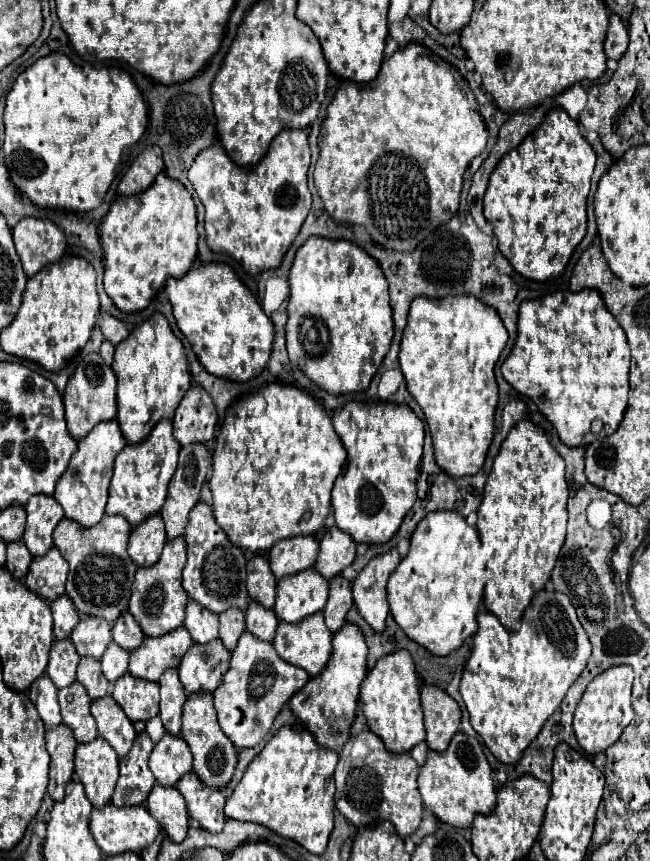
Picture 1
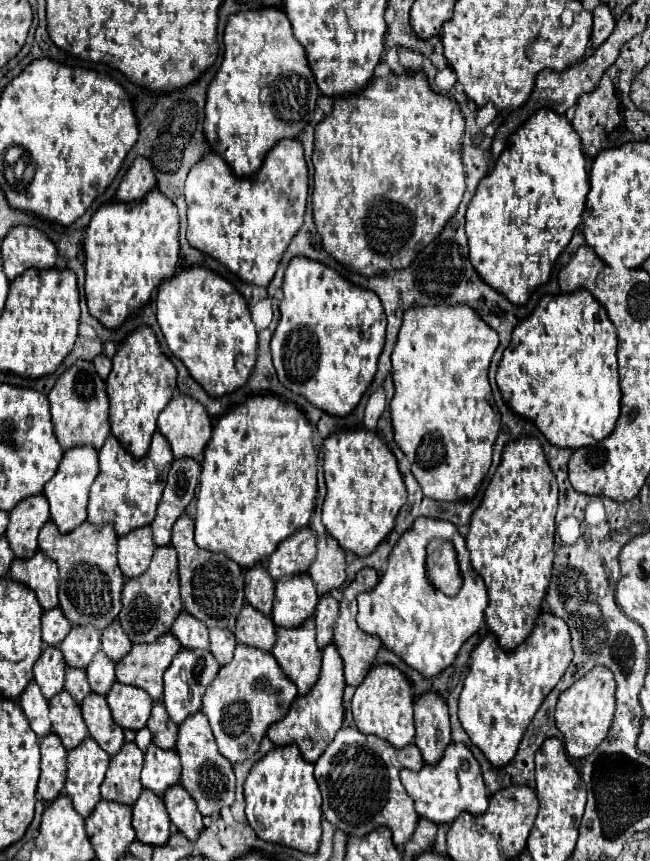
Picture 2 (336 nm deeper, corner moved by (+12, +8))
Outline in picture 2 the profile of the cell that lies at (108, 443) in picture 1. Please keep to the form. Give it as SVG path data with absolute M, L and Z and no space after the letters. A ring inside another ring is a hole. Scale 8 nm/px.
M84 444L84 446L74 446L66 450L56 476L46 482L44 496L50 504L50 518L58 526L58 530L62 530L64 534L74 530L86 520L88 490L92 482L96 480L96 476L98 476L98 450L94 450L92 444Z

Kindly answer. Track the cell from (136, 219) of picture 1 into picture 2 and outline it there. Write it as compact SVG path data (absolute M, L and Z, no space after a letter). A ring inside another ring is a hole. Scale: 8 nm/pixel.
M158 188L150 190L142 200L134 202L106 202L102 204L86 228L84 254L86 254L86 302L90 314L100 320L106 328L118 328L134 310L144 306L150 294L160 286L162 280L176 274L178 256L178 208Z

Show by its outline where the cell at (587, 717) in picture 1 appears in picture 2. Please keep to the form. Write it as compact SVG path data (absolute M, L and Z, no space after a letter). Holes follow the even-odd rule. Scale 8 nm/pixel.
M592 668L584 678L572 684L556 704L556 726L564 736L566 752L572 758L584 758L596 750L596 746L606 738L608 728L614 718L614 692L616 680L608 668Z

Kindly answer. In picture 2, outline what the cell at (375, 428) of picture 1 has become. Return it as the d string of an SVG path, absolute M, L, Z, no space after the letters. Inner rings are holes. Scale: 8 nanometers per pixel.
M366 428L334 432L324 440L326 498L322 522L332 538L356 556L370 554L394 528L394 520L406 502L406 486L398 470L396 456L388 444Z

